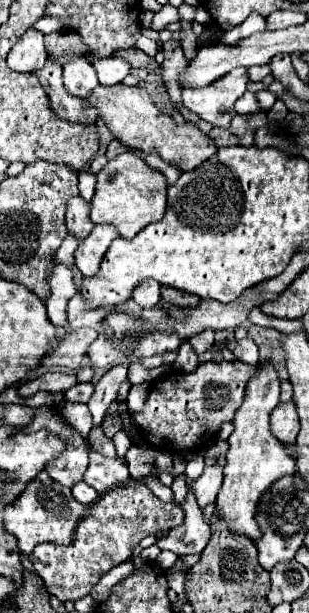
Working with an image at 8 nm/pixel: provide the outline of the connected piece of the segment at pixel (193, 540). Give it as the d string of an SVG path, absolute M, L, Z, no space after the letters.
M193 493L187 495L185 503L181 505L185 511L185 523L171 529L167 537L161 537L157 541L157 545L161 549L173 551L175 555L195 555L201 553L209 541L211 529L209 525L203 521L203 513L201 509L197 509L197 503L193 499Z

